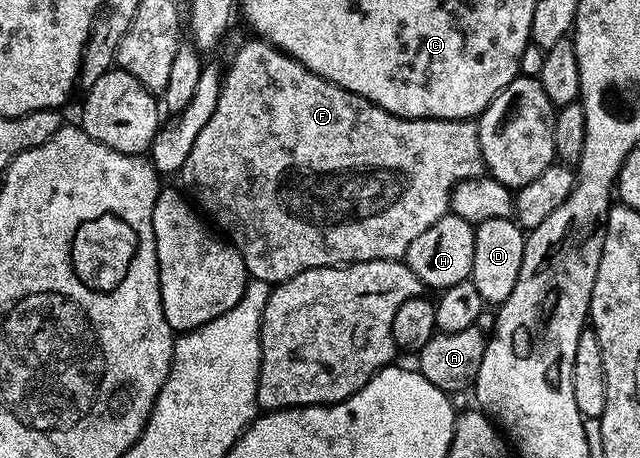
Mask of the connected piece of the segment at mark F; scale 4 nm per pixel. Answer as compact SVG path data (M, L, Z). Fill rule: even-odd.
M258 36L250 40L252 42L243 42L236 48L227 70L225 66L217 108L213 116L209 116L209 124L205 124L205 128L201 128L201 133L197 135L197 140L193 140L193 148L183 165L181 179L183 178L184 186L182 189L194 199L198 209L226 235L232 246L237 247L248 275L254 281L278 284L313 268L349 266L352 262L373 260L393 262L402 259L409 244L413 244L413 240L417 240L417 236L421 236L425 228L433 228L433 224L437 224L441 216L449 213L452 188L458 182L478 178L484 173L479 127L474 121L466 118L461 120L399 118L396 114L385 112L385 108L317 76L312 70L305 68L305 64L272 46L270 42L264 42Z

